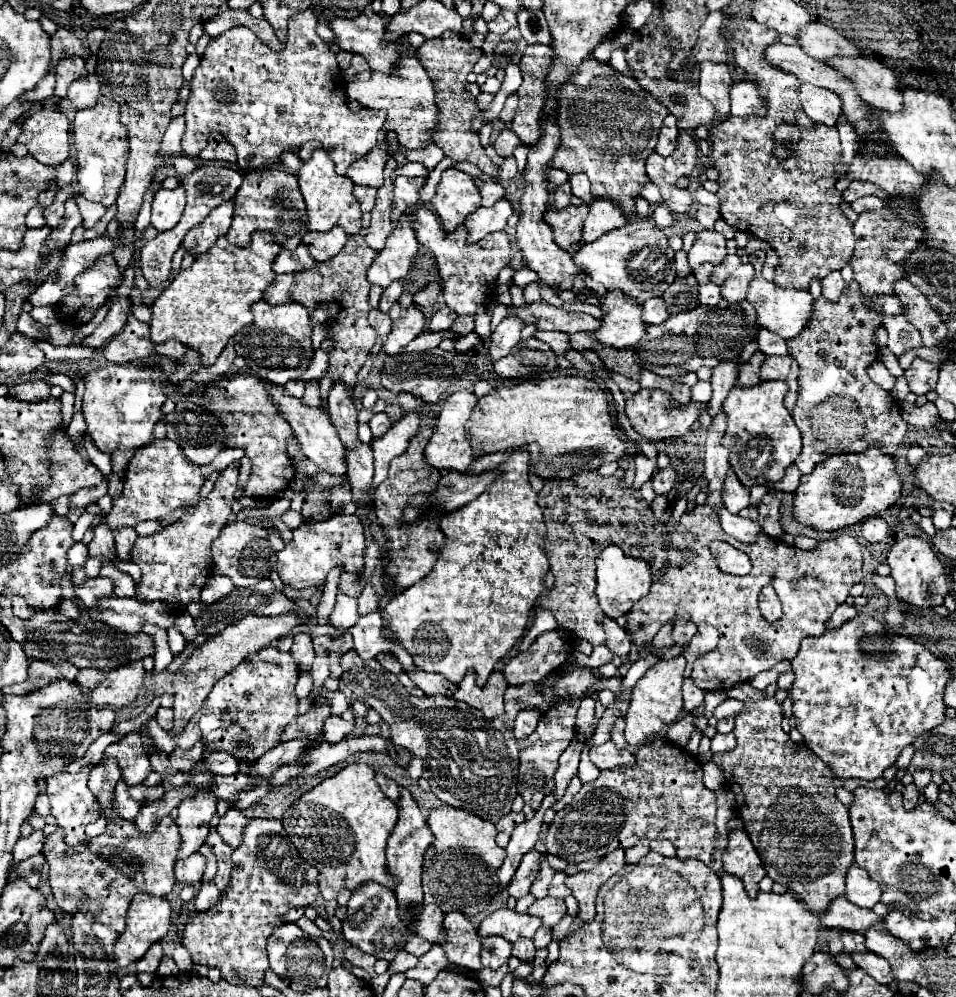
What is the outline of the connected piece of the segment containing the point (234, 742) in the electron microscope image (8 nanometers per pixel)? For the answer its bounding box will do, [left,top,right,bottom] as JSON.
[170,647,300,763]

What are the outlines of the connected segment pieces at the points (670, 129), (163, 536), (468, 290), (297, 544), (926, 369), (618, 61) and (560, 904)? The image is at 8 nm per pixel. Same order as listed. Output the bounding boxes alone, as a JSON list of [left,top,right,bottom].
[[656,115,678,157],[130,465,238,609],[414,207,512,337],[278,515,364,589],[904,359,938,395],[608,49,632,77],[528,897,566,927]]

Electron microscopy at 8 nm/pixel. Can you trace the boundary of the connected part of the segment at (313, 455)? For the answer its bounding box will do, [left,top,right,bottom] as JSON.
[268,383,346,475]

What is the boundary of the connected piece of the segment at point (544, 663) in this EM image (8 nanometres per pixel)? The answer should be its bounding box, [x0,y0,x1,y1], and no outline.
[504,631,572,685]

